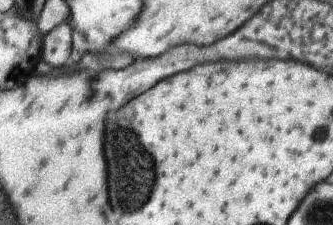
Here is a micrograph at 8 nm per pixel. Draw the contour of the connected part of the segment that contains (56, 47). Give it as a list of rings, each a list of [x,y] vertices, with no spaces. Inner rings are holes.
[[[69,20],[53,28],[44,38],[42,61],[52,68],[62,68],[72,56],[72,28]]]

